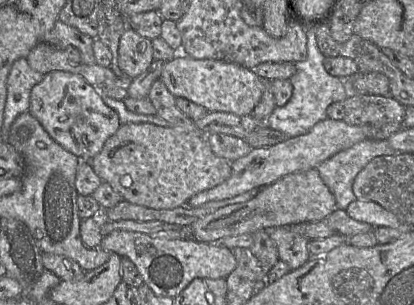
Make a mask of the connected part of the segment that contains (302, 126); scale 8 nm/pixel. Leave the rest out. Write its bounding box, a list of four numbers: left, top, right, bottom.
[265,28,346,138]

